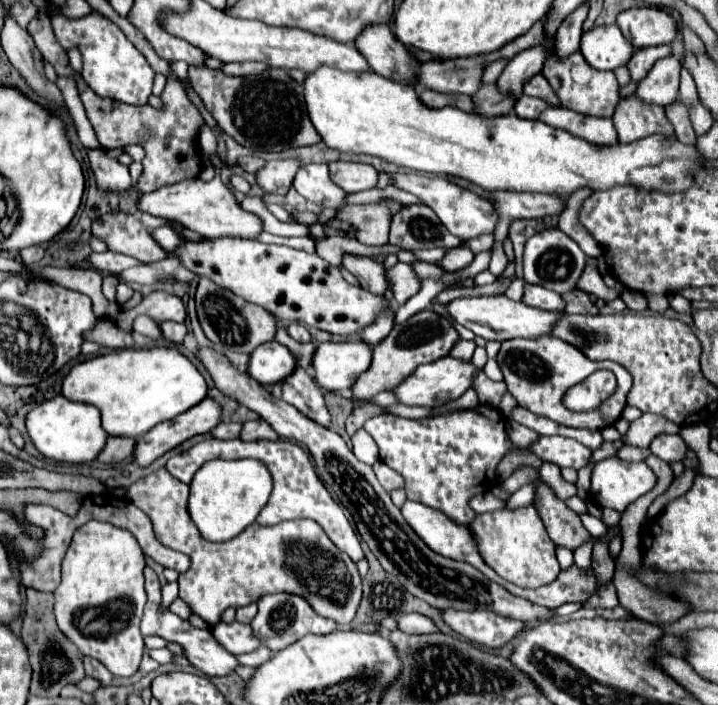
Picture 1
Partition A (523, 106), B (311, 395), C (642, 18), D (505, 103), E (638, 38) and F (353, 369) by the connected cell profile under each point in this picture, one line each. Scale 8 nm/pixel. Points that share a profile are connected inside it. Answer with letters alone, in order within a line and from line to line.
A
B
C E
D
F

